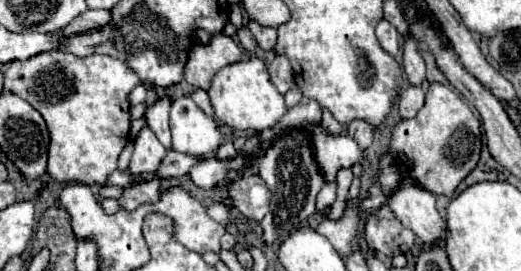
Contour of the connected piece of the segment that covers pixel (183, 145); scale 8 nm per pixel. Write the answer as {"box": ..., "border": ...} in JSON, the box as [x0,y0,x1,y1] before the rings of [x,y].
{"box":[169,97,221,155],"border":[[[181,97],[171,105],[169,119],[173,149],[187,155],[211,155],[221,145],[221,133],[191,97]]]}

